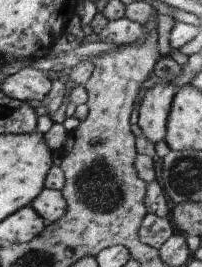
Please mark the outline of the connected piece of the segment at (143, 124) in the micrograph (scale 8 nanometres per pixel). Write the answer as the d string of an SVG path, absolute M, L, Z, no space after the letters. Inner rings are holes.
M159 82L142 92L138 105L138 125L142 135L153 144L163 140L166 135L167 118L176 92L171 82Z

